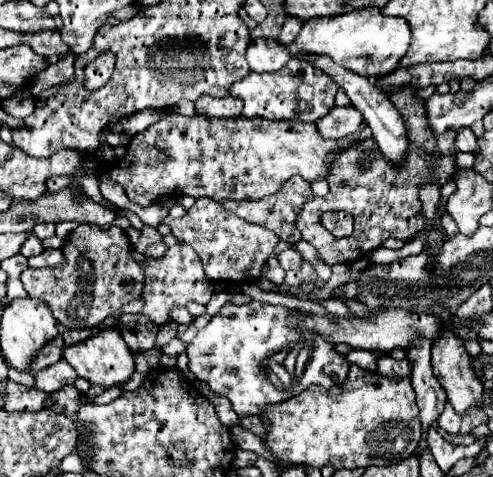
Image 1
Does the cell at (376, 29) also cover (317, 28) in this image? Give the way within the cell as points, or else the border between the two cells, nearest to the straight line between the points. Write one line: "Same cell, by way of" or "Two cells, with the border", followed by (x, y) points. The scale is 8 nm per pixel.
Same cell, by way of (354, 37)

